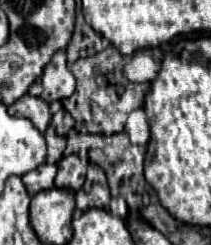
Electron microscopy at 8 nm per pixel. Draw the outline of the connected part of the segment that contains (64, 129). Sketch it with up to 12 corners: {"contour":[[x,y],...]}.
{"contour":[[65,109],[53,115],[57,135],[67,135],[75,121]]}

